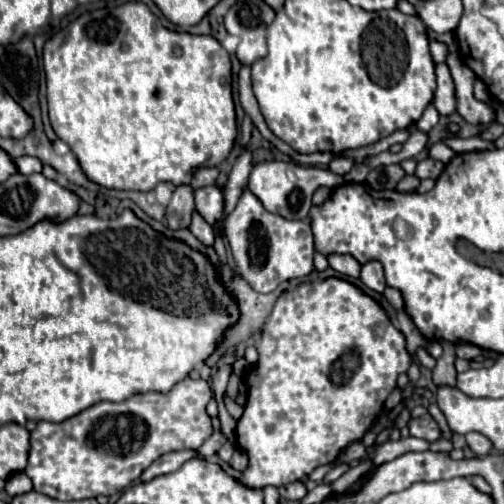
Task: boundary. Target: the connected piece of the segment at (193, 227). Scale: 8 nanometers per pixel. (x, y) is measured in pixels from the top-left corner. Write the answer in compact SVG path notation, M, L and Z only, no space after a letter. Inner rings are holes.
M193 212L193 218L191 218L191 224L189 224L189 230L203 242L203 244L207 244L207 246L213 246L213 230L211 230L211 226L201 218L201 214L197 214L197 212Z

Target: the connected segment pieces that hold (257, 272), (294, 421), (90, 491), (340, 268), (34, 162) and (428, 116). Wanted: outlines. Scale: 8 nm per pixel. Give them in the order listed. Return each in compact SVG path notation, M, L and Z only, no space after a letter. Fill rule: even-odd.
M245 188L235 210L227 214L225 218L225 236L229 240L235 264L239 268L239 272L243 274L243 278L253 286L253 290L257 292L271 292L275 290L283 280L291 280L291 278L303 278L307 274L311 274L313 270L313 252L315 252L315 244L313 244L313 232L311 226L307 222L293 222L287 218L281 218L279 214L269 214L263 206L261 200L249 190Z
M331 276L331 278L315 280L315 282L301 282L293 290L285 290L277 298L277 302L273 306L273 312L265 322L265 328L263 328L263 334L259 338L257 350L259 350L259 362L245 376L249 394L247 394L245 412L243 412L241 420L237 422L237 430L235 430L239 446L249 456L249 468L243 470L243 476L241 476L239 482L249 486L249 488L265 488L269 484L271 486L283 486L283 484L301 480L303 476L311 474L321 464L333 462L343 448L347 448L351 442L357 442L357 440L363 438L363 434L371 428L373 420L383 410L383 404L385 404L387 396L393 392L393 388L397 384L397 376L401 372L407 372L409 366L413 364L413 356L407 352L407 346L405 346L405 336L401 334L401 330L397 330L393 326L393 322L389 320L389 316L381 308L381 304L375 298L371 298L369 294L365 294L361 288L357 288L355 284L351 284L349 280L339 278L339 276Z
M185 378L169 394L135 394L123 402L93 404L65 422L37 422L37 428L31 432L31 452L25 474L31 478L35 492L57 500L83 500L121 492L131 482L137 482L141 472L159 456L177 450L195 450L213 434L211 418L205 410L211 396L205 380Z
M329 254L329 264L345 278L357 278L361 264L351 254Z
M19 156L19 158L13 158L13 164L17 166L17 170L21 174L33 174L33 172L41 172L43 164L41 160L33 158L33 156Z
M429 106L429 108L423 112L421 120L417 122L417 128L419 128L419 130L423 130L423 132L429 132L429 130L431 130L431 128L437 124L437 120L439 120L437 110L435 110L433 106Z

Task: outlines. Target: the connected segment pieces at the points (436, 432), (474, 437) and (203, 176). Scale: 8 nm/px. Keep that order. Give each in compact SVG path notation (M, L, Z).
M425 414L425 416L419 416L419 418L411 418L407 426L409 426L409 434L415 436L415 438L425 438L425 440L433 442L433 440L437 440L441 436L441 430L435 424L435 420L431 418L431 414Z
M469 432L469 434L465 434L465 438L467 438L469 448L471 448L477 456L485 456L485 454L489 454L491 448L493 448L493 444L489 442L489 438L485 438L485 436L479 434L479 432Z
M203 166L203 168L199 168L199 170L193 174L191 186L193 186L193 188L211 186L211 184L215 184L217 176L219 176L219 168L217 168L217 166Z

